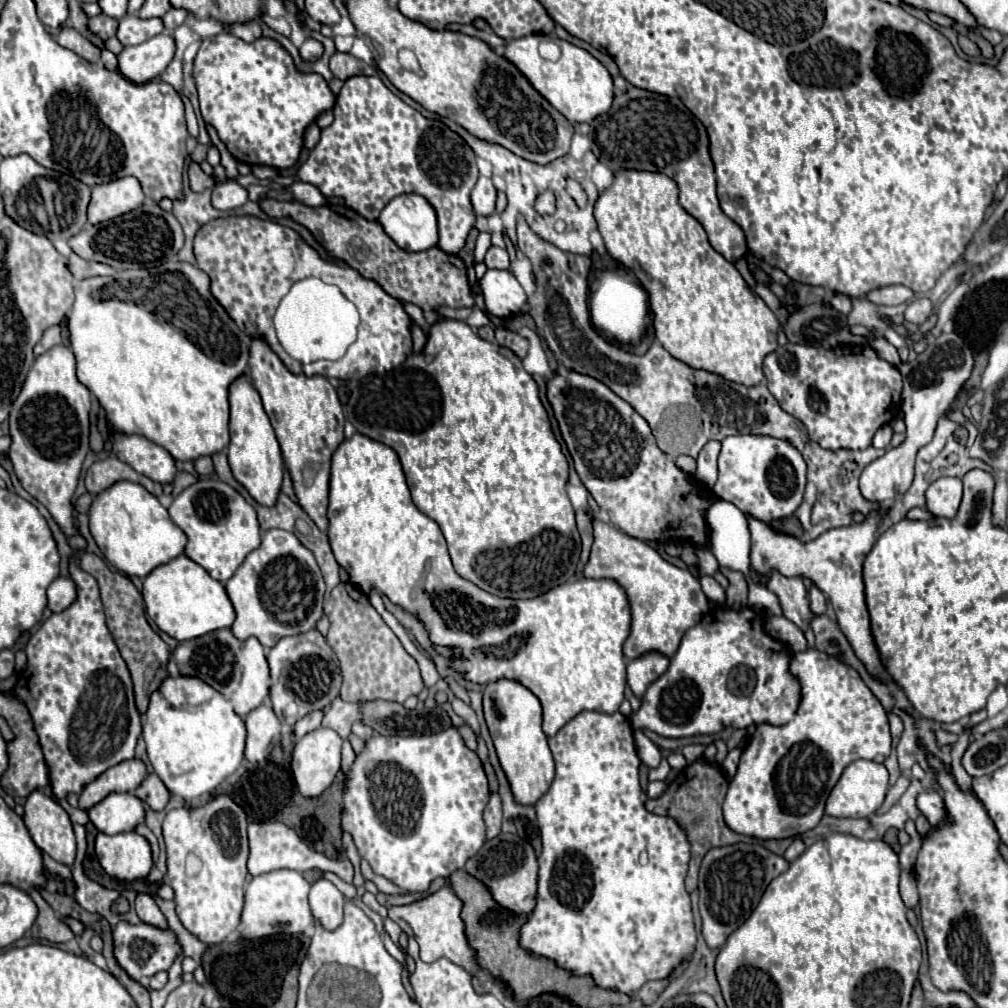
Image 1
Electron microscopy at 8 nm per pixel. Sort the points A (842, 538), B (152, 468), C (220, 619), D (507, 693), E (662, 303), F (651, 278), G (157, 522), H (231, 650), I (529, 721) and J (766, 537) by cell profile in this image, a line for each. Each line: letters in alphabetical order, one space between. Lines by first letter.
A J
B
C
D I
E F
G
H

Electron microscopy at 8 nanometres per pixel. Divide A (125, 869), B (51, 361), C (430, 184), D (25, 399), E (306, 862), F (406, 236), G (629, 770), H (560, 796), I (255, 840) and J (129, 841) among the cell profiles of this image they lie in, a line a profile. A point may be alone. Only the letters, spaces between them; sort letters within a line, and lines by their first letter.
A J
B D
C
E I
F
G H

